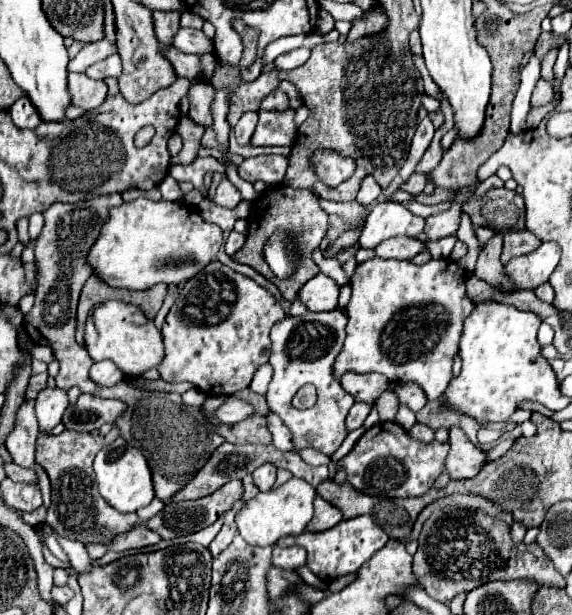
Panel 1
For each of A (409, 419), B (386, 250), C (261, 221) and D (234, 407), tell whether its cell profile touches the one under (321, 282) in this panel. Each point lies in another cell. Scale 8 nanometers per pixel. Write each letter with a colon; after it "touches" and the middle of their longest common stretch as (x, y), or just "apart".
A: apart
B: apart
C: touches (305, 283)
D: apart

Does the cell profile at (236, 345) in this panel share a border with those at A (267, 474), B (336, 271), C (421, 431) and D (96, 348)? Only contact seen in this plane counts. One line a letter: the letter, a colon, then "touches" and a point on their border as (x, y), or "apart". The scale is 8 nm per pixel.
A: apart
B: apart
C: apart
D: touches (163, 347)

